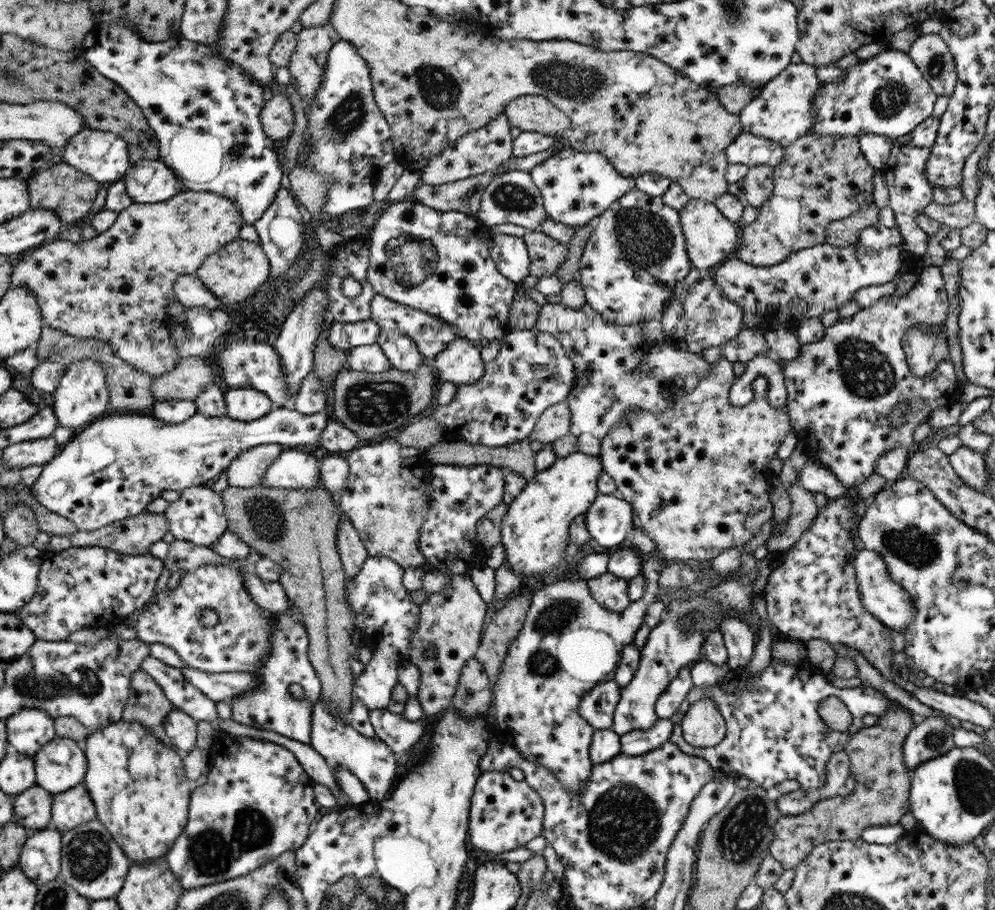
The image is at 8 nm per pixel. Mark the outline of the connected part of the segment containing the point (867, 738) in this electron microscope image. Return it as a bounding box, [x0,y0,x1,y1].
[768,702,914,869]

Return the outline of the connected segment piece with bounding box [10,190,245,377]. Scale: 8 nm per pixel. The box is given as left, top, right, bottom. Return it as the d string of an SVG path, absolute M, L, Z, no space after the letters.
M186 190L164 202L133 202L119 213L114 225L92 239L80 244L60 238L49 240L15 257L10 287L24 285L34 292L48 327L60 329L75 338L102 339L139 371L153 377L162 376L177 368L176 362L181 360L176 344L164 326L162 312L162 306L169 310L170 303L176 301L174 281L182 275L196 274L206 257L237 240L244 225L237 202L216 193Z

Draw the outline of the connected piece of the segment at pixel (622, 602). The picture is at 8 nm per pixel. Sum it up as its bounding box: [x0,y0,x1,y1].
[586,574,630,612]

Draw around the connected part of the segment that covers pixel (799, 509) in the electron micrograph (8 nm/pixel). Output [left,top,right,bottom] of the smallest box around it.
[769,476,818,551]

